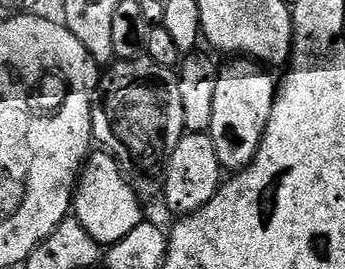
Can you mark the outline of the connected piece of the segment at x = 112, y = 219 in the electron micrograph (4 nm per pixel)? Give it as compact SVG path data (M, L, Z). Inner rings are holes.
M95 151L88 156L75 186L75 195L73 198L73 216L93 235L93 239L101 247L110 247L125 239L135 227L145 221L141 198L131 189L131 182L125 176L120 164L106 151Z

